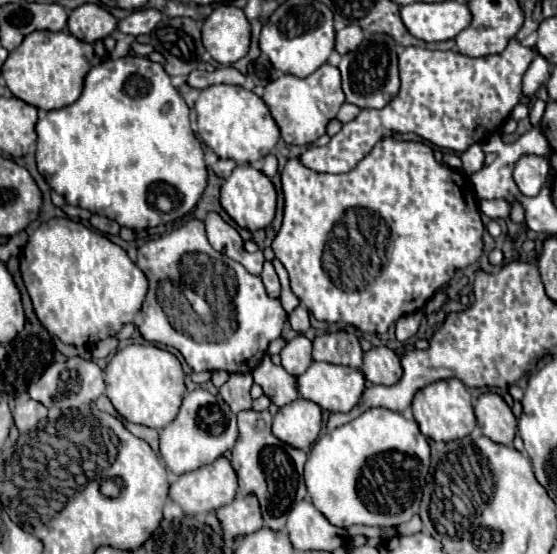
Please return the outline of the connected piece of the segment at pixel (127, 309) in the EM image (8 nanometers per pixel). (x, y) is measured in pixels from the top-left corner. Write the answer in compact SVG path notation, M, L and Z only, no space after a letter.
M54 217L30 235L20 255L20 273L42 327L62 343L74 347L86 347L100 339L114 337L126 323L132 323L148 291L146 275L130 261L122 247L68 217Z

